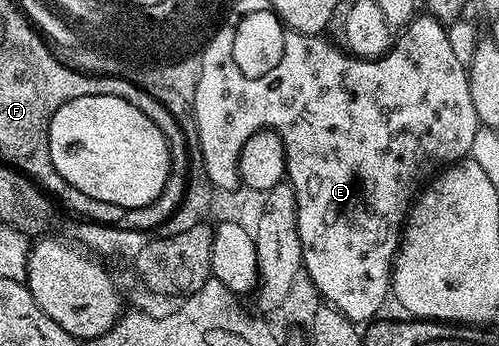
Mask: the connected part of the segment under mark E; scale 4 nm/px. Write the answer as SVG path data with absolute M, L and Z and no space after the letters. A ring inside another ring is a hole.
M265 16L265 20L267 18L269 18L269 24L261 24L261 52L239 52L239 62L235 62L237 60L235 54L225 52L225 50L231 50L227 46L227 42L231 42L231 36L233 36L227 28L227 30L223 30L222 34L219 34L219 38L215 39L214 45L210 48L210 53L207 53L203 79L200 82L198 105L194 108L200 130L200 144L204 150L205 168L208 170L211 185L214 186L217 182L223 182L224 191L227 187L227 178L231 178L231 158L237 158L235 150L241 152L239 142L243 142L243 138L246 140L249 140L249 138L247 134L215 134L215 138L211 138L211 122L219 122L219 118L223 118L223 122L231 122L231 114L227 114L227 110L239 110L239 114L235 114L235 122L239 122L239 126L243 126L243 130L251 130L255 134L270 123L267 121L270 120L271 113L275 110L275 93L281 90L285 96L281 108L285 111L286 116L282 118L280 124L277 124L277 129L286 148L286 177L297 196L298 236L303 246L303 270L306 277L308 274L311 277L312 284L319 289L319 294L323 297L320 299L324 303L336 306L352 322L363 324L374 319L378 315L375 313L382 308L383 301L389 298L389 291L392 289L393 261L398 253L398 245L401 241L400 226L408 213L409 203L416 197L420 187L432 175L460 160L466 159L471 153L473 136L477 136L481 123L477 112L473 108L473 96L469 92L468 67L461 60L457 60L456 54L453 53L453 47L450 46L449 36L447 35L447 26L430 16L411 18L402 31L404 34L399 39L397 37L394 39L393 45L382 57L364 60L361 57L354 57L350 53L346 53L345 57L339 58L339 62L335 62L335 51L340 47L331 42L327 43L326 37L309 34L289 36L285 27L278 27L278 23L271 16ZM223 86L243 86L243 90L223 90Z

